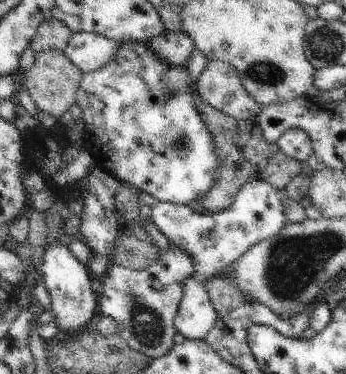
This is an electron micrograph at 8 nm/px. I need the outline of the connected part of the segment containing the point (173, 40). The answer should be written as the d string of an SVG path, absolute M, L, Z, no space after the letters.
M165 30L147 42L150 51L156 51L156 55L170 67L187 67L188 58L196 49L192 38L182 30L179 32Z

